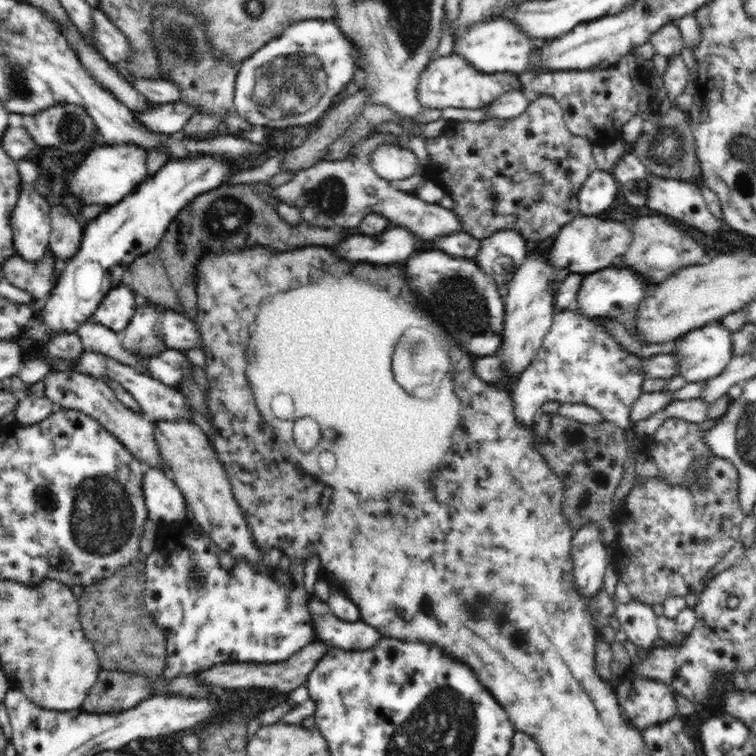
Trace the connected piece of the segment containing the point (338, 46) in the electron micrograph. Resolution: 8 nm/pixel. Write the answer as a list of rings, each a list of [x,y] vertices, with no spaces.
[[[314,18],[292,24],[280,37],[273,38],[239,63],[233,98],[237,113],[251,125],[265,126],[270,131],[283,128],[282,131],[292,134],[292,138],[300,136],[305,141],[310,133],[307,128],[312,126],[313,129],[317,125],[321,116],[331,108],[332,98],[336,98],[346,87],[354,71],[359,68],[356,66],[357,48],[334,22],[333,19]]]

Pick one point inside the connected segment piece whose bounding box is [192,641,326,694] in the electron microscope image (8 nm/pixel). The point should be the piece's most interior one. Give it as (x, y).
(285, 676)

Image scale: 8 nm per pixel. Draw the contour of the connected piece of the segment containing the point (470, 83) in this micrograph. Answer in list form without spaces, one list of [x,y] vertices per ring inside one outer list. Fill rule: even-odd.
[[[452,53],[432,59],[420,75],[416,89],[418,102],[426,109],[483,108],[509,90],[521,90],[518,75],[508,71],[488,74],[476,70],[462,55]]]

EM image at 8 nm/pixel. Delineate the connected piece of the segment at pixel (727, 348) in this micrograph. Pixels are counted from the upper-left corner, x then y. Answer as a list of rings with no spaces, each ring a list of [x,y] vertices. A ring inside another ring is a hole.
[[[719,321],[683,334],[677,339],[676,352],[674,352],[674,357],[678,357],[676,375],[683,376],[687,383],[707,381],[718,376],[734,356],[731,334],[732,332]]]

